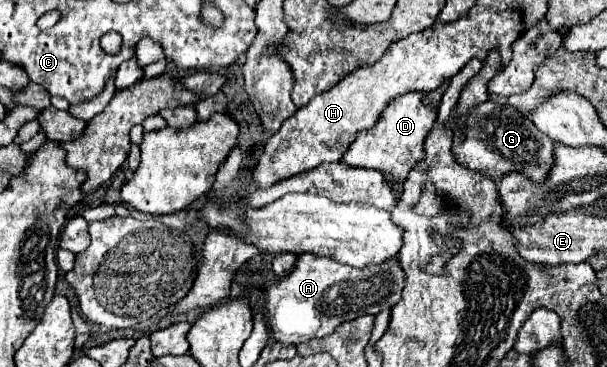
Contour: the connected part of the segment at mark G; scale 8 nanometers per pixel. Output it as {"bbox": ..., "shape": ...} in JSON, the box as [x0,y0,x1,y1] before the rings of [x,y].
{"bbox":[452,96,556,184],"shape":[[[490,96],[486,102],[470,108],[466,114],[460,114],[456,118],[456,126],[452,154],[460,166],[476,170],[494,182],[500,182],[500,178],[510,172],[518,172],[534,184],[546,182],[554,164],[556,144],[546,138],[546,134],[542,134],[526,114],[518,112],[506,100],[500,102],[496,96]]]}

